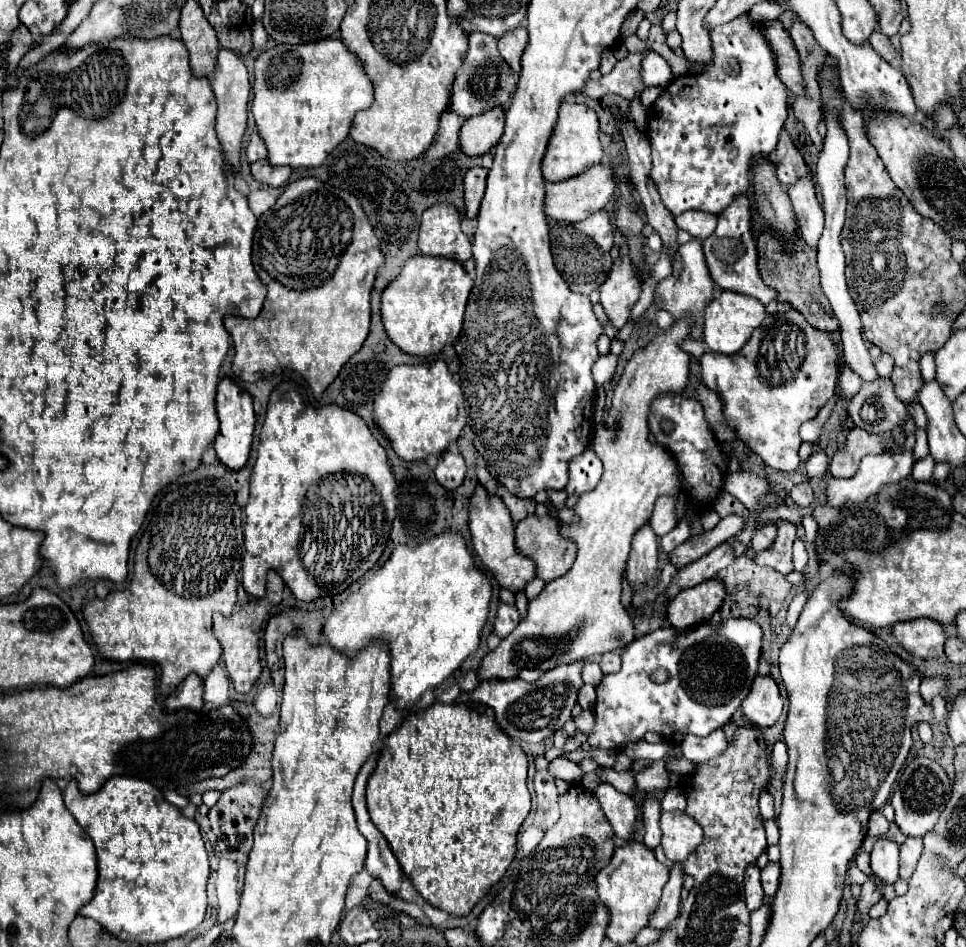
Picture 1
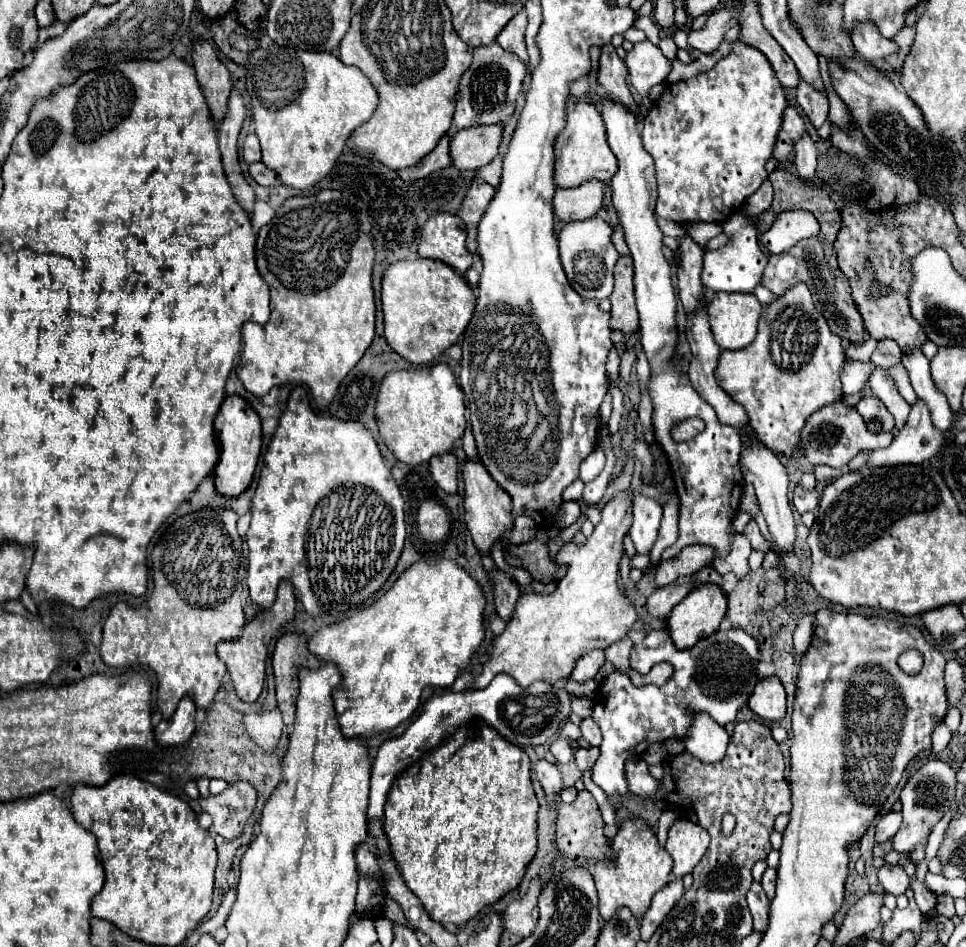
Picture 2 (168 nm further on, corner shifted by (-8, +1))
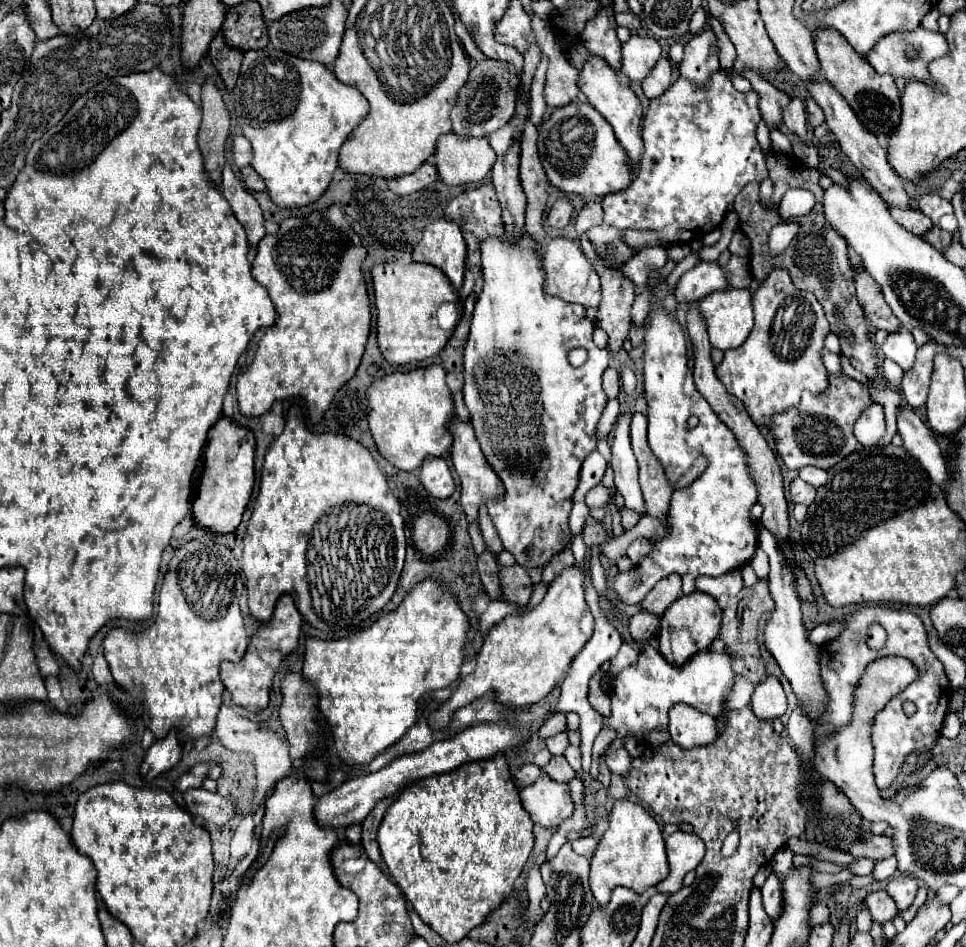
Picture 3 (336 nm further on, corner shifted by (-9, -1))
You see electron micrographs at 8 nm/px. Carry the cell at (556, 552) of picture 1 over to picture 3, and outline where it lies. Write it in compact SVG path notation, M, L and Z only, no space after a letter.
M522 565L502 567L498 577L502 587L502 601L514 603L518 607L526 607L532 597L532 583L528 571Z

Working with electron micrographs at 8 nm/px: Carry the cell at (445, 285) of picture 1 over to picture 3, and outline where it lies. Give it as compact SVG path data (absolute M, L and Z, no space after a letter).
M380 263L372 267L372 283L378 313L378 347L388 363L406 365L422 361L446 347L459 323L462 303L440 269L422 263Z

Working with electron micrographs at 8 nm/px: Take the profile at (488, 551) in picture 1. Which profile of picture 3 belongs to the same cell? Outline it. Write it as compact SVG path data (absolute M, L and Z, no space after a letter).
M452 417L450 421L450 433L454 437L452 441L452 465L460 477L460 483L462 483L462 497L460 497L460 503L462 503L462 509L464 513L468 515L470 521L476 521L478 519L478 507L480 503L486 503L488 499L498 499L504 495L504 487L502 487L502 481L498 479L498 475L492 471L490 463L486 461L482 449L480 449L480 443L474 435L474 429L472 429L472 423L468 421L462 421L458 417Z

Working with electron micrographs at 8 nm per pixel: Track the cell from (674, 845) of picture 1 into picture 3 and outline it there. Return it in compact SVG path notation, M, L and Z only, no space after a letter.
M672 833L666 837L666 853L670 863L670 873L664 881L656 885L658 893L676 893L682 887L682 879L688 871L696 869L704 857L704 843L694 833Z

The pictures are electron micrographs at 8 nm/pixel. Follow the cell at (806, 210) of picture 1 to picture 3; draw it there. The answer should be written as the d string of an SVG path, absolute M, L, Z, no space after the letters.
M792 97L792 101L782 109L784 123L792 133L800 137L800 141L808 143L808 127L806 127L806 111L804 111L804 101L800 97Z

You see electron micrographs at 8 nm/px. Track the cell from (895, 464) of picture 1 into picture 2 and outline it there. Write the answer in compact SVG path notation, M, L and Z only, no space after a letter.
M923 401L911 407L905 429L899 431L893 445L887 449L875 449L867 461L867 467L895 467L895 465L923 465L941 453L945 435L931 425L929 411Z

